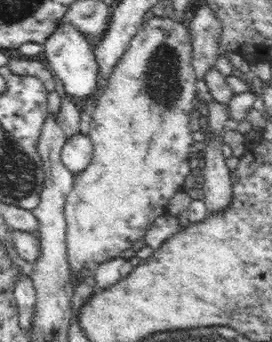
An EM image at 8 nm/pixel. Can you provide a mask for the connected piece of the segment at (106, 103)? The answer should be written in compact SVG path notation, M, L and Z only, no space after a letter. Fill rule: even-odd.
M149 16L145 20L139 32L130 40L128 49L122 54L118 63L112 69L110 77L108 77L108 85L104 87L102 93L97 97L95 109L92 113L89 131L87 135L93 145L92 159L90 165L84 169L78 176L75 177L75 188L72 189L71 194L67 197L67 204L65 205L65 223L66 227L66 244L67 255L69 263L70 277L69 281L76 287L87 275L93 275L94 269L100 264L106 264L107 261L121 258L120 253L131 249L135 241L139 238L144 238L145 233L152 225L148 223L150 219L157 219L158 215L163 215L166 211L166 205L170 203L170 199L174 197L174 193L182 192L182 185L185 184L186 177L190 173L186 173L186 161L190 157L190 147L192 147L192 131L190 131L190 113L192 113L192 101L196 99L196 80L198 76L195 74L195 69L192 65L193 45L191 42L191 35L188 28L174 19L174 17L159 18Z

